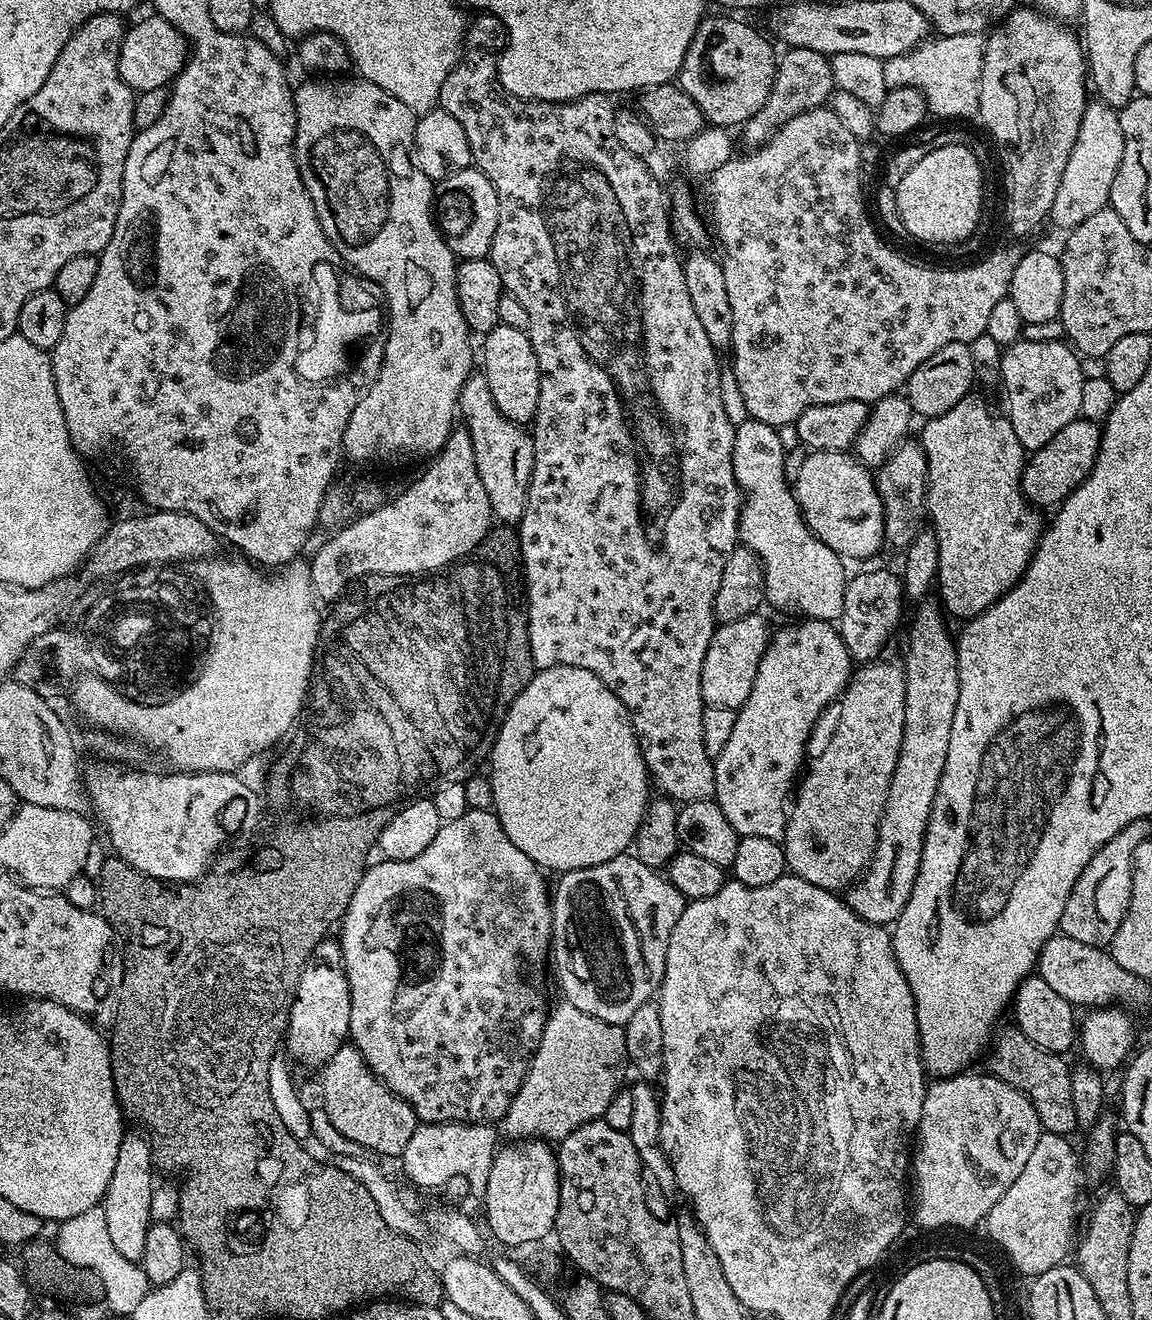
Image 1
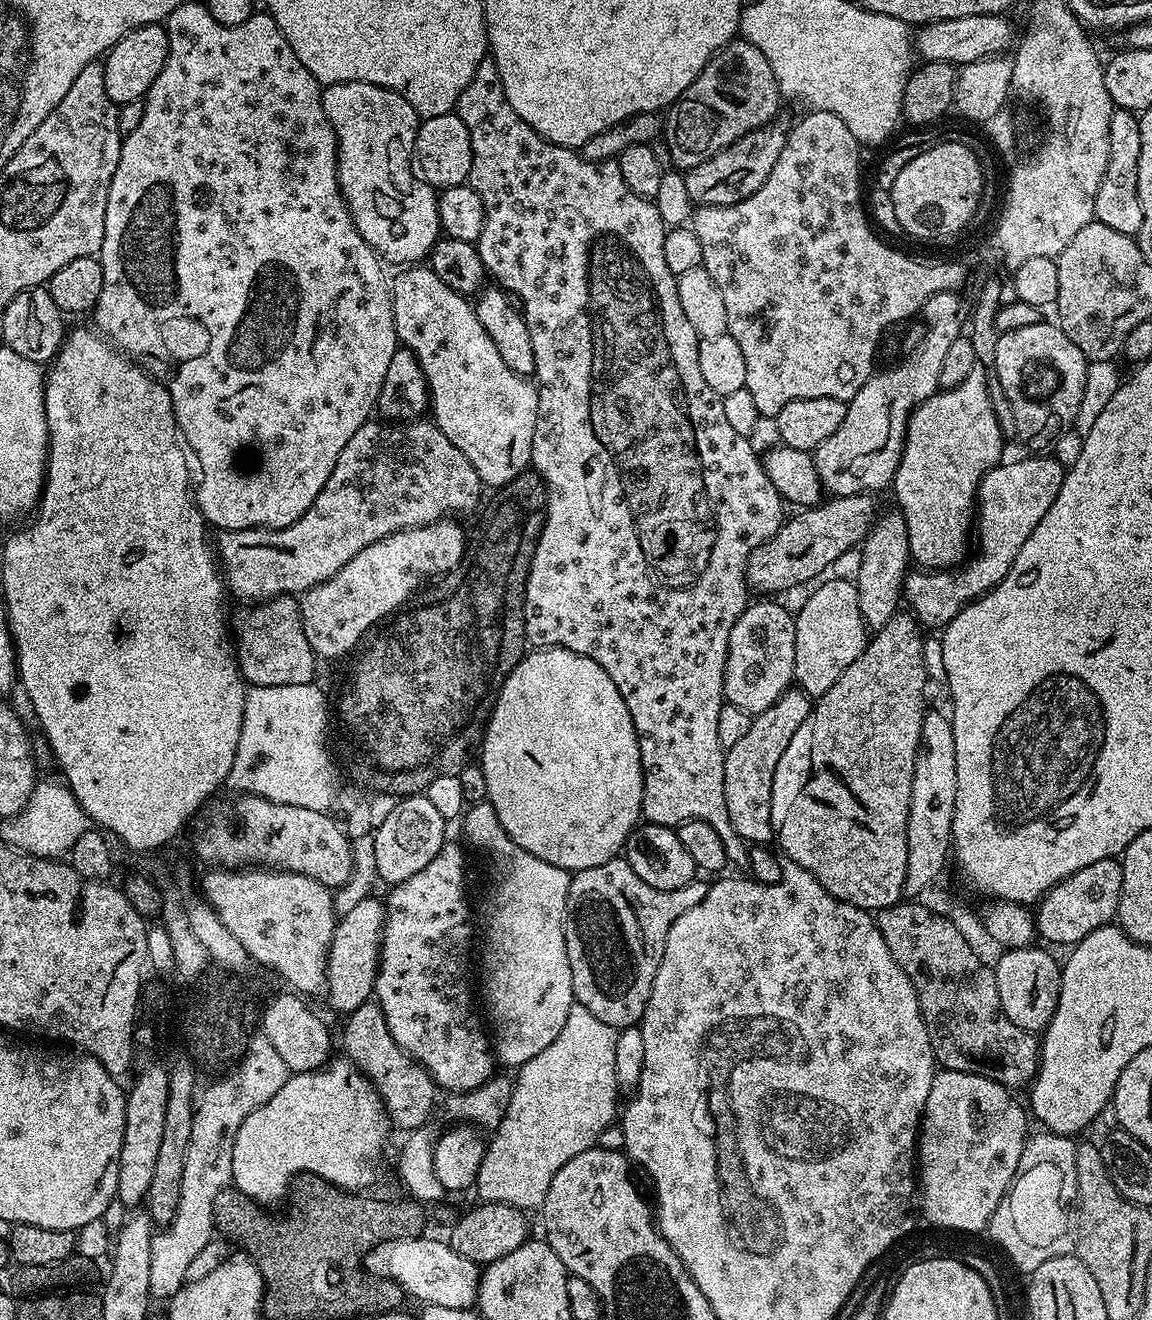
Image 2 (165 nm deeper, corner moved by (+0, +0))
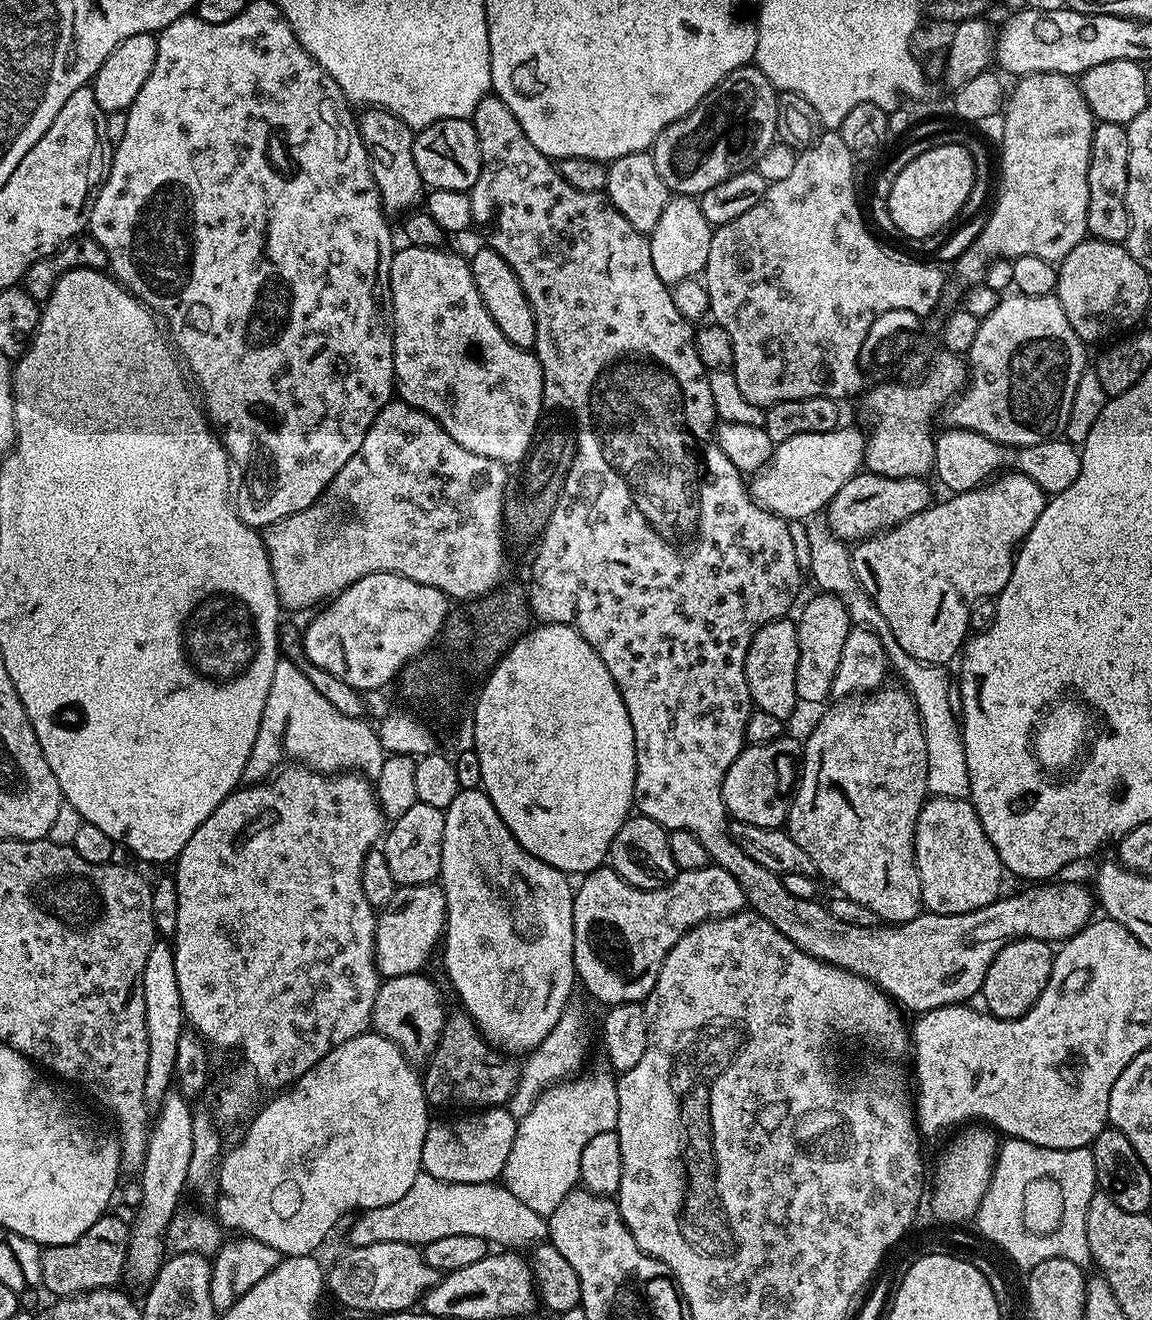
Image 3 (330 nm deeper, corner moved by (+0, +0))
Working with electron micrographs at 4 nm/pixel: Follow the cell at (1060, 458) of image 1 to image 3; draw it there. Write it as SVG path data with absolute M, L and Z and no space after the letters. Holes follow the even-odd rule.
M1009 471L1007 474L1001 475L1000 478L1000 481L998 481L998 478L993 479L981 487L969 490L969 492L958 492L949 495L949 500L944 500L941 504L939 502L933 503L926 510L914 514L914 518L906 518L906 522L896 525L895 528L889 528L875 536L870 536L867 540L861 540L851 549L852 565L860 584L865 586L871 585L871 580L876 583L874 599L878 610L882 614L882 618L886 618L886 626L890 626L894 638L898 638L898 646L902 646L902 650L906 650L906 654L910 654L916 660L921 660L927 664L948 666L951 665L952 659L953 663L961 655L966 643L966 637L969 635L968 619L972 616L972 607L979 600L986 599L987 596L989 598L995 597L1004 589L1006 582L1010 582L1012 561L1020 545L1024 543L1024 540L1030 534L1034 522L1038 522L1038 514L1042 514L1046 503L1046 493L1039 488L1038 483L1034 479L1028 478L1026 474L1017 471Z

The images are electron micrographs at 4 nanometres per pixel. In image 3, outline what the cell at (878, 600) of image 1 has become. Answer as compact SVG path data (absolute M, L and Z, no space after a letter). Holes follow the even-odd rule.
M820 592L805 606L799 609L800 616L796 620L798 634L798 670L796 671L796 695L808 704L820 704L832 696L834 670L838 670L838 662L842 659L842 645L846 642L846 634L854 626L846 614L846 608L837 596L829 592Z

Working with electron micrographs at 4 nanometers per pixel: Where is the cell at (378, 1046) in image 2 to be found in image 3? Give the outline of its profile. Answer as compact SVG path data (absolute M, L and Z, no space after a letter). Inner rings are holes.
M423 971L414 974L389 976L381 983L378 998L374 1002L371 1027L379 1036L390 1038L407 1060L427 1061L434 1054L444 1029L446 1011L444 1000L436 984Z

